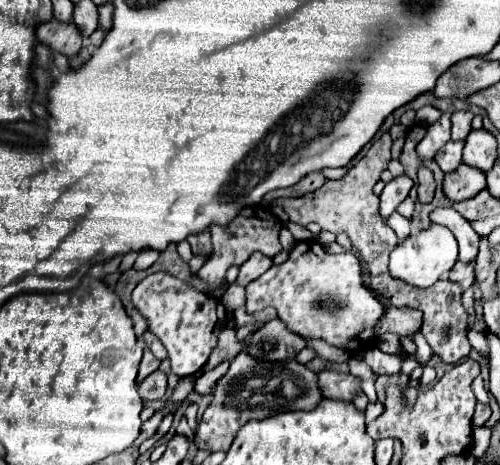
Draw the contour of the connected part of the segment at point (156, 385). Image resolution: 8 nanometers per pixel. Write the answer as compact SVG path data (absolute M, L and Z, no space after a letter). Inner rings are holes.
M156 370L138 386L138 390L140 390L142 400L158 400L164 396L166 386L168 386L166 374L162 370Z

